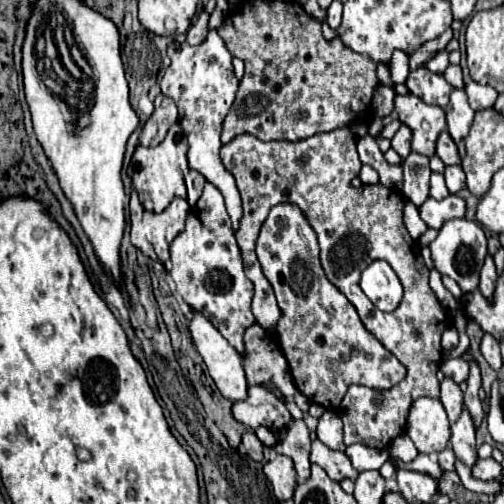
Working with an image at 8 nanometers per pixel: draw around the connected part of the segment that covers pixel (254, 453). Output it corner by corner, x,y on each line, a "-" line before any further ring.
246,432
246,434
242,436
242,444
244,444
244,448
246,448
246,452
248,452
248,456
250,456
252,460
260,462
260,460
264,458
264,456
262,456
262,452
264,452
264,444
256,438
254,432

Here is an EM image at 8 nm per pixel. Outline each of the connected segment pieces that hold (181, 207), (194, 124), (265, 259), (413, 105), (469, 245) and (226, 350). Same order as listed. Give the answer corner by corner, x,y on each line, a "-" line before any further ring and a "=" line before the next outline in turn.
174,198
164,212
144,214
144,224
150,232
150,244
154,246
156,256
162,264
166,264
170,258
170,252
168,252
170,242
184,230
188,210
190,206
184,198
=
210,30
206,40
198,46
190,46
186,42
172,42
168,46
168,58
170,66
160,82
162,94
172,98
178,106
178,122
188,138
190,150
188,150
188,164
190,168
202,172
210,184
214,184
224,200
228,214
232,218
234,230
238,228
238,218
242,216
242,206
238,198
238,188
234,186
234,178
226,174
226,168
222,162
218,162
218,150
220,150
220,132
222,122
236,98
238,80
234,76
232,68
232,54
228,52
224,40
218,36
216,30
=
276,204
268,218
262,224
258,242
256,242
256,254
260,260
260,266
264,270
264,276
274,288
274,294
278,298
278,304
282,308
282,318
276,328
276,336
280,342
280,348
284,352
284,358
290,366
290,374
294,378
296,388
306,394
306,398
314,404
322,404
328,410
334,410
340,406
348,386
352,384
362,384
370,388
390,388
398,384
406,376
406,368
400,364
400,360
386,350
374,334
370,334
356,308
350,304
350,300
326,278
322,266
320,266
320,250
318,250
318,240
314,228
308,224
304,212
292,204
=
414,94
396,96
394,104
400,122
414,132
412,152
432,158
436,154
436,140
446,128
446,112
440,106
428,106
=
456,218
456,220
446,222
440,228
440,234
436,236
436,240
430,244
432,262
442,274
456,280
464,294
468,294
468,292
474,292
478,288
480,268
482,268
482,264
486,260
486,254
488,254
486,244
488,244
488,240
486,240
484,228
480,224
476,224
472,220
466,220
466,218
=
194,312
194,318
190,322
190,334
220,394
228,400
246,398
248,382
244,376
242,358
226,342
226,338
212,326
210,320
202,318
198,312

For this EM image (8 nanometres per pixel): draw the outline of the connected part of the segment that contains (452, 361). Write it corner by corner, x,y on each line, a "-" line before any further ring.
446,358
442,362
440,370
446,378
452,378
456,384
460,384
468,378
468,362
462,358

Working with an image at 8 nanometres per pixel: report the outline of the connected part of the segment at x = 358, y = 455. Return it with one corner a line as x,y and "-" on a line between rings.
350,444
346,448
346,456
352,460
352,464
358,472
364,472
364,470
380,470
380,466
384,462
388,462
390,452
388,450
372,450
364,444

